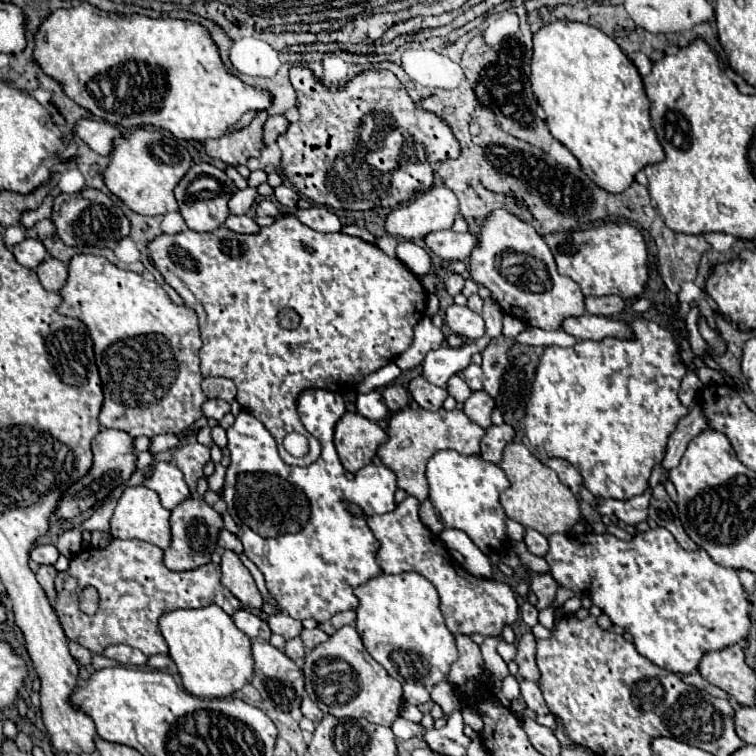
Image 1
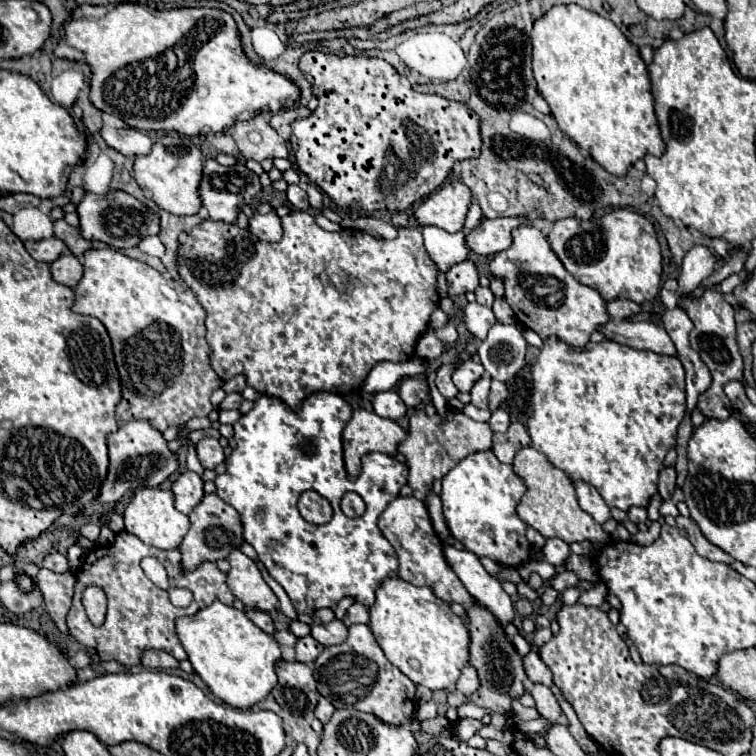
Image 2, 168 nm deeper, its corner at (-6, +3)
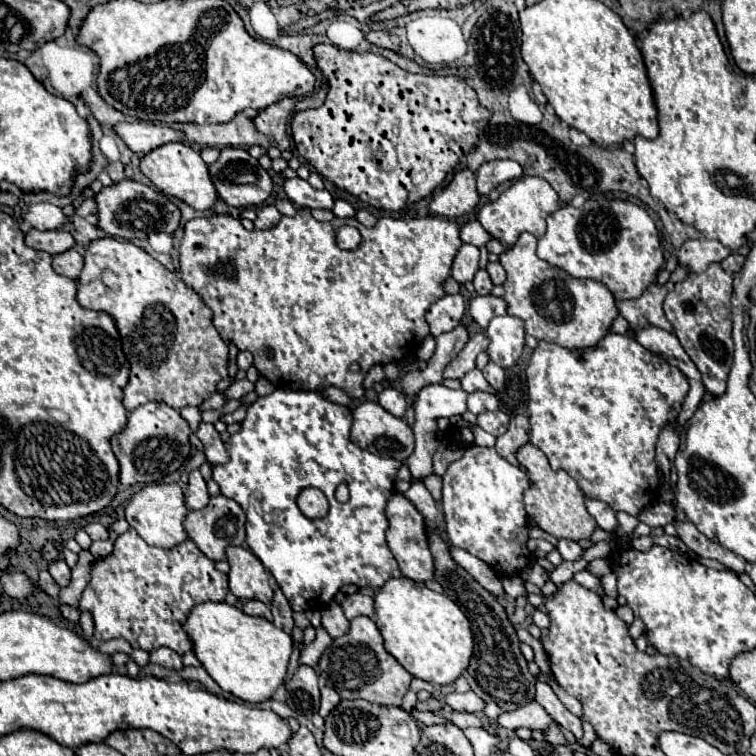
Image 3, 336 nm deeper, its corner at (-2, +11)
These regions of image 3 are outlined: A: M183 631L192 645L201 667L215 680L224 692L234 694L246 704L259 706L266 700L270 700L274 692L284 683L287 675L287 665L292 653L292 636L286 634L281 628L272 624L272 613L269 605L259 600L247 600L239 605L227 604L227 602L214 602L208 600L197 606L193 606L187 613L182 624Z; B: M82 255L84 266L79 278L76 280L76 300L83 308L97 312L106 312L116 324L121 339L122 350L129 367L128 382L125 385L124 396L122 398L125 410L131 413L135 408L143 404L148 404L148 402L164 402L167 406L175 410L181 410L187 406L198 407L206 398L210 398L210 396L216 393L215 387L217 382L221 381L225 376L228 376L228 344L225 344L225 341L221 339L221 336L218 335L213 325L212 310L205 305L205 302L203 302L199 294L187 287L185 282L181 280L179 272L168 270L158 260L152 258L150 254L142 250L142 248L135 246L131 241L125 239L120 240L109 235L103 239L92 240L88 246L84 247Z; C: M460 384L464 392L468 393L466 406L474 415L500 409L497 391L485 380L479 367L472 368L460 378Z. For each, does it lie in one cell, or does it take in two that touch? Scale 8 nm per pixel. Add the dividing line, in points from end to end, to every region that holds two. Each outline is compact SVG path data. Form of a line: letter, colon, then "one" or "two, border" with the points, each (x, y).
A: two, border (240, 606), (248, 615), (258, 615), (271, 621)
B: one
C: two, border (468, 393), (476, 389), (496, 393)

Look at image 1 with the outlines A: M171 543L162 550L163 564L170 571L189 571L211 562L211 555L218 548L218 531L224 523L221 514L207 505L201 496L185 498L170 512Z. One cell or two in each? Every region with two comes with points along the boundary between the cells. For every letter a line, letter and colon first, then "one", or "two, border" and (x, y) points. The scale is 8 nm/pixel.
A: one

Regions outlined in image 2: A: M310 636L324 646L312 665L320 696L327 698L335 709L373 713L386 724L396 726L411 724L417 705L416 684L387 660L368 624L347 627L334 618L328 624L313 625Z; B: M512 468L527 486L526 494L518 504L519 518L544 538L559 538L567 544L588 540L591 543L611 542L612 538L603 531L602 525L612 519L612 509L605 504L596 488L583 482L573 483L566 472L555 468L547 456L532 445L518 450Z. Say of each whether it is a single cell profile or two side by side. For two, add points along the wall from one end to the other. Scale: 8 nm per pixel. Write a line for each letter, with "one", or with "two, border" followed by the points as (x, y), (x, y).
A: two, border (348, 627), (346, 638), (341, 643), (324, 647)
B: two, border (574, 483), (578, 505), (601, 525)

